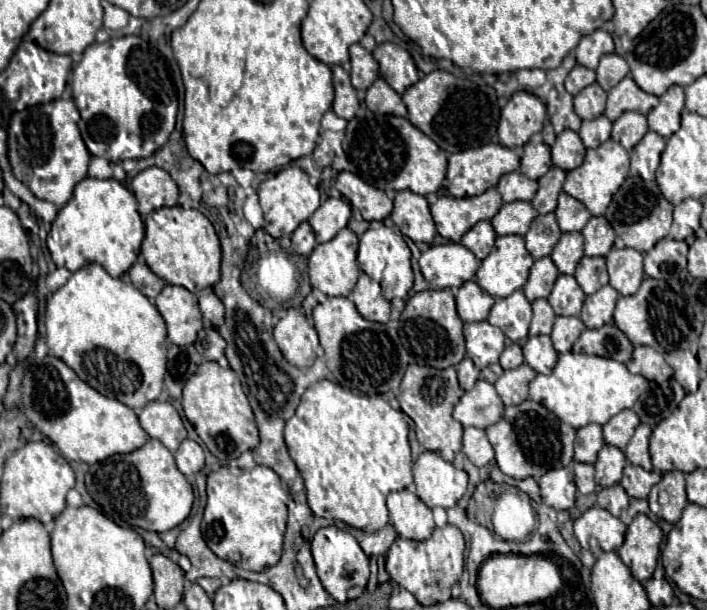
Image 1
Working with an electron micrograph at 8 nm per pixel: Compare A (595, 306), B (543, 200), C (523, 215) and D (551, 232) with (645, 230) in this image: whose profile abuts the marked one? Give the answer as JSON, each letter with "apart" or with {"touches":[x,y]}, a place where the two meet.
{"A":"apart","B":"apart","C":"apart","D":"apart"}

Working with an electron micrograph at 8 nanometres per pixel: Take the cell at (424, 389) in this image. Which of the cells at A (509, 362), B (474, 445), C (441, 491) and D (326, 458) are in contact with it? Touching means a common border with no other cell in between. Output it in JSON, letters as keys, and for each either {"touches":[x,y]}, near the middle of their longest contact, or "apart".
{"A":"apart","B":{"touches":[462,439]},"C":{"touches":[438,453]},"D":{"touches":[398,402]}}

